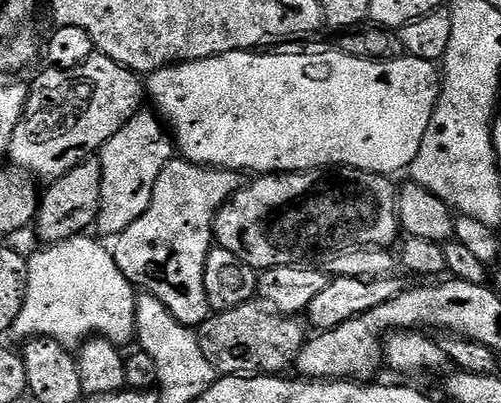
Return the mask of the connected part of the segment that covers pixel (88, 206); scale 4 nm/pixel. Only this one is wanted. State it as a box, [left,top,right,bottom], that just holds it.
[38,157,102,244]

